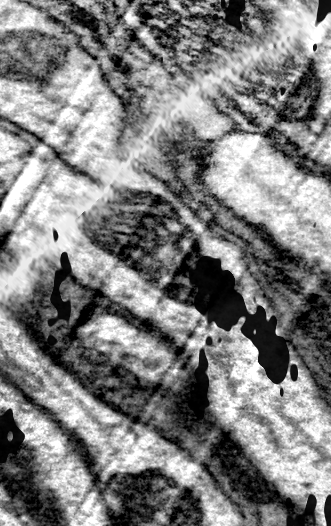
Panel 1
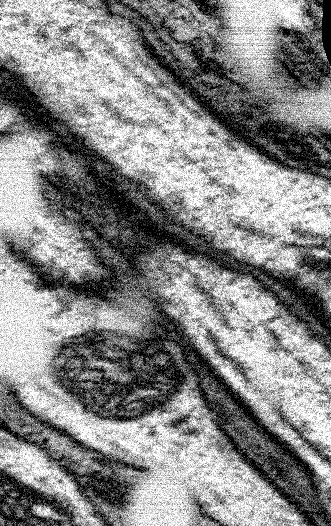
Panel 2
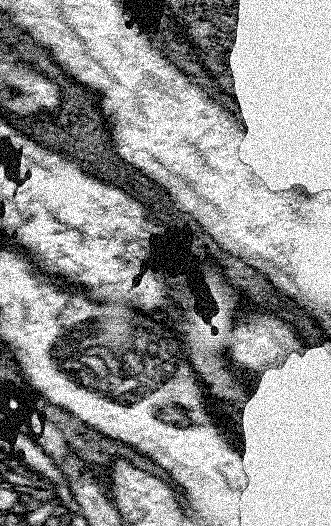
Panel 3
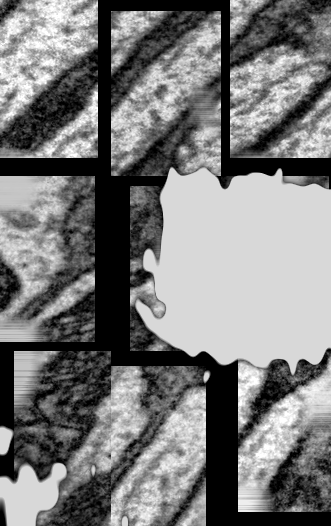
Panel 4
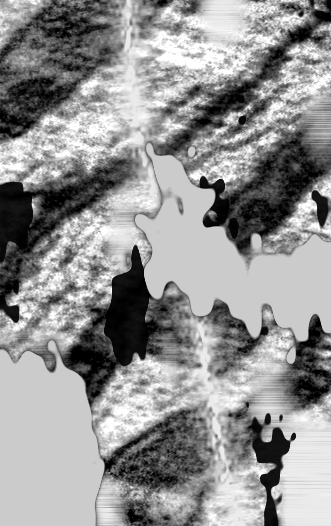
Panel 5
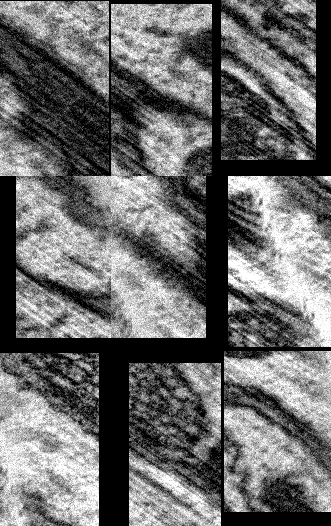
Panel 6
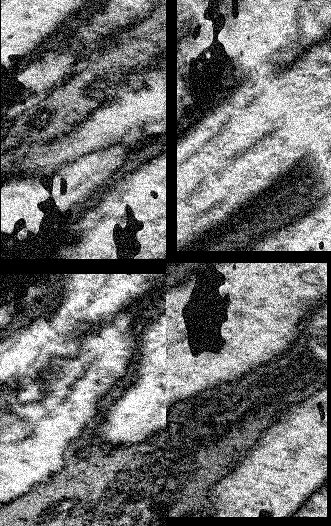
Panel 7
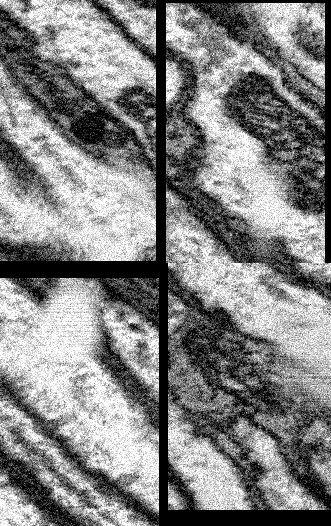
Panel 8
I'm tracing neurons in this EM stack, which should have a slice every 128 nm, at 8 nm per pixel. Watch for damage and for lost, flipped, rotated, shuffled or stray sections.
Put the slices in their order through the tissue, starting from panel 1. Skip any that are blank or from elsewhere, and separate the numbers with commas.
1, 6, 3, 2, 5, 7, 8, 4

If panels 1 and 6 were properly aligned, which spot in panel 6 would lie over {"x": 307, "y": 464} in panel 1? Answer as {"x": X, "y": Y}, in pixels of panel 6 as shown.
{"x": 174, "y": 246}

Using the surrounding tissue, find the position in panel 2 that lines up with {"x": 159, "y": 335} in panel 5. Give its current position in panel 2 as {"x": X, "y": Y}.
{"x": 157, "y": 377}

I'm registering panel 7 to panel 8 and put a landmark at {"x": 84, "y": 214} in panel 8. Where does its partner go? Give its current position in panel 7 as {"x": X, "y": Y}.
{"x": 66, "y": 202}

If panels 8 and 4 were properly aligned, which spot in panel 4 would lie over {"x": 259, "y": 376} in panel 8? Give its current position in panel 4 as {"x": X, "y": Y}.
{"x": 264, "y": 380}

